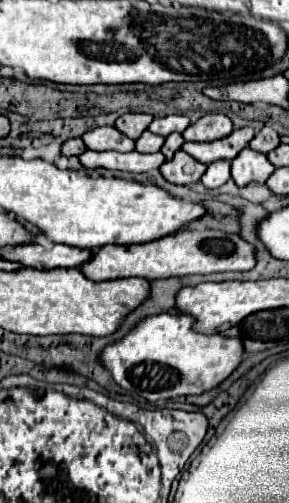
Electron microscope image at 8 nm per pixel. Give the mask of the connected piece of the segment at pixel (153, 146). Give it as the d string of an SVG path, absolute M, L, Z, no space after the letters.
M146 130L138 140L136 140L136 150L138 152L158 152L164 144L164 138L162 136L156 136L152 134L150 130Z

